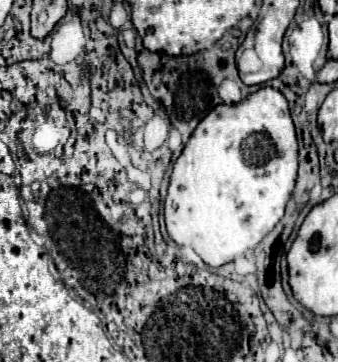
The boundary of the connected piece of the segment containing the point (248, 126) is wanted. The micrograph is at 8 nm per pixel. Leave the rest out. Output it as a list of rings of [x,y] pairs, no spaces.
[[[261,87],[239,103],[215,105],[191,133],[179,159],[173,165],[169,195],[163,203],[169,237],[177,245],[195,249],[211,267],[225,265],[257,243],[281,221],[285,205],[297,181],[297,135],[287,99],[273,87]]]

